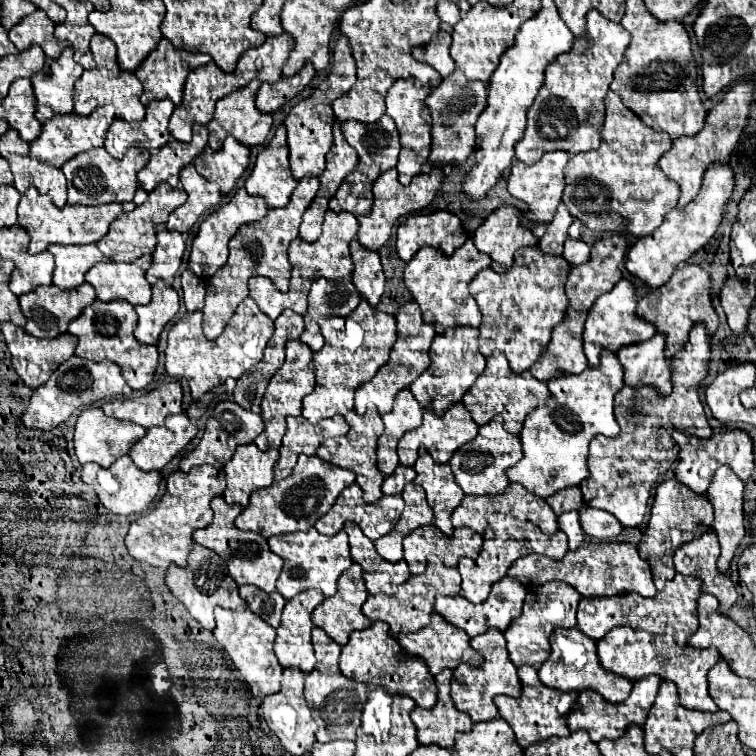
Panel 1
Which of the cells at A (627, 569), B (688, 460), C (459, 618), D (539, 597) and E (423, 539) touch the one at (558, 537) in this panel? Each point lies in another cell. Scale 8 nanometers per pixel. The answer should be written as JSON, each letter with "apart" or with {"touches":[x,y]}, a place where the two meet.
{"A":{"touches":[536,554]},"B":"apart","C":{"touches":[487,596]},"D":"apart","E":{"touches":[472,557]}}

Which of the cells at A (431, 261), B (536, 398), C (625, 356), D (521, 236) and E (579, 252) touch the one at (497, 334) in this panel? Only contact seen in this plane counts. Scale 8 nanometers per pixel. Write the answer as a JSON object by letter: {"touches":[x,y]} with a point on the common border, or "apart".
{"A":{"touches":[475,299]},"B":{"touches":[507,361]},"C":"apart","D":{"touches":[512,259]},"E":{"touches":[566,260]}}

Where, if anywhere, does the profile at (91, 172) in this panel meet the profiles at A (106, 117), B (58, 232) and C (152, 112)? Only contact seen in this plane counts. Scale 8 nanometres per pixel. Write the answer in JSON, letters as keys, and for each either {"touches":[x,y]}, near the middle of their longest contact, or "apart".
{"A":{"touches":[79,154]},"B":{"touches":[99,204]},"C":{"touches":[125,152]}}

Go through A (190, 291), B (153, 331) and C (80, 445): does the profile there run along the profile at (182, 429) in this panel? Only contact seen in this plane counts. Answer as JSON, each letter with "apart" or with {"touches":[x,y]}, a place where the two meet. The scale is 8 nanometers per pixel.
{"A":"apart","B":"apart","C":{"touches":[137,441]}}

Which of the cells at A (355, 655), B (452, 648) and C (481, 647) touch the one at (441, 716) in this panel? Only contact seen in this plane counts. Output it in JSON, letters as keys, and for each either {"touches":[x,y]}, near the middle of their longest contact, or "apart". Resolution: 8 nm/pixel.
{"A":{"touches":[427,708]},"B":"apart","C":{"touches":[463,711]}}

